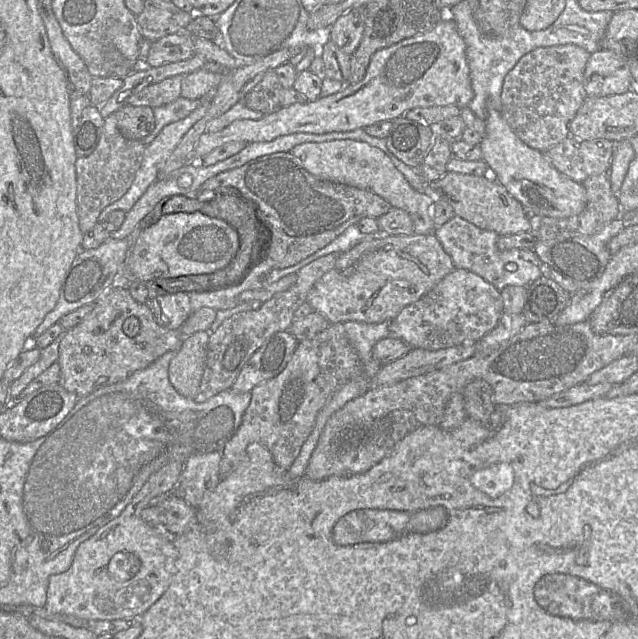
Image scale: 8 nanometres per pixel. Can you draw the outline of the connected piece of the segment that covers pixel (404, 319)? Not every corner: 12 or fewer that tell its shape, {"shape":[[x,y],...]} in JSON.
{"shape":[[454,268],[389,322],[411,349],[476,344],[501,293]]}

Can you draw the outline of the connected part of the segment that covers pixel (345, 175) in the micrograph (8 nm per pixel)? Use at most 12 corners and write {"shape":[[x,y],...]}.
{"shape":[[356,140],[290,152],[313,176],[369,190],[434,232],[435,197],[379,148]]}

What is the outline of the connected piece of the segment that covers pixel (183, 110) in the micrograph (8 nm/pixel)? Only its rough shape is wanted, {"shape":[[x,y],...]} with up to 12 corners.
{"shape":[[214,91],[199,100],[179,96],[153,109],[155,126],[141,142],[145,147],[168,124],[187,117],[202,103],[210,103]]}

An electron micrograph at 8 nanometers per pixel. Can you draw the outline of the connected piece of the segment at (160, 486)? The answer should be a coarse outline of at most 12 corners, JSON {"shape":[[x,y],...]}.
{"shape":[[182,462],[147,479],[118,517],[49,578],[47,611],[141,617],[178,553],[141,512],[176,489]]}

